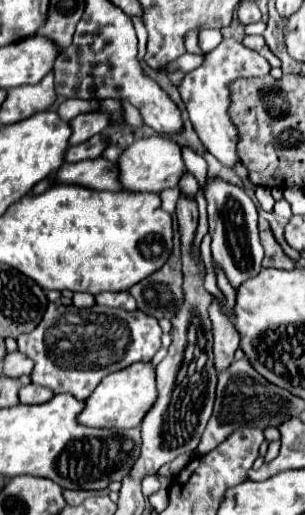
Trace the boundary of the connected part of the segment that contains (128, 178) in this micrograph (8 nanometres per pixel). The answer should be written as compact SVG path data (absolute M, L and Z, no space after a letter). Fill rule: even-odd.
M161 136L135 140L127 150L123 150L117 162L119 162L119 184L127 192L161 192L163 188L175 188L179 176L185 172L181 146Z

